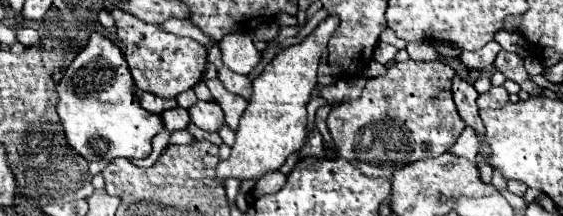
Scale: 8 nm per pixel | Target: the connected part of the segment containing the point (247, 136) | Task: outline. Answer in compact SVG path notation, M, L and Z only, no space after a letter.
M327 17L319 23L319 27L305 37L301 43L287 47L263 69L263 73L253 81L253 93L247 103L245 113L241 115L237 127L237 139L231 147L231 155L227 161L221 161L215 167L215 181L225 183L225 179L233 177L241 183L253 181L267 173L277 171L291 153L297 153L305 143L305 119L307 119L307 103L311 99L311 91L317 85L317 65L321 53L327 49L327 41L335 33L339 25L337 17Z

